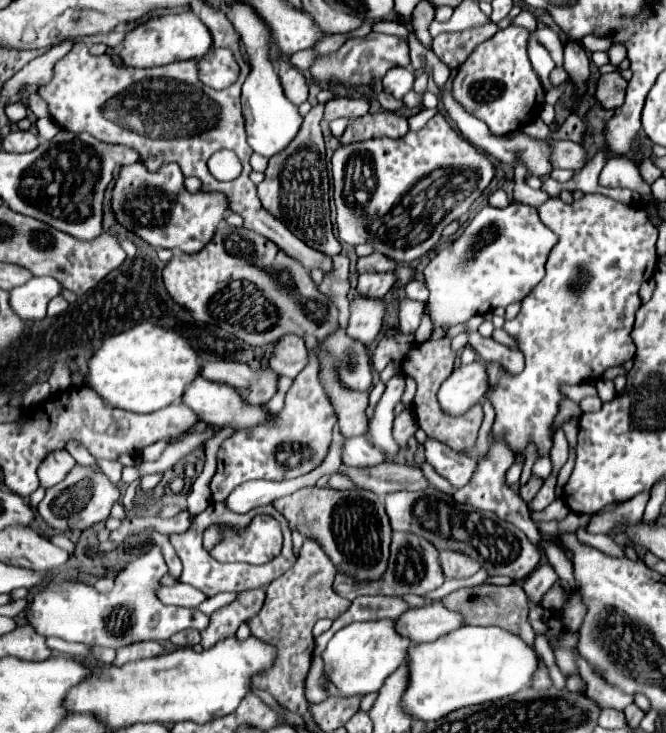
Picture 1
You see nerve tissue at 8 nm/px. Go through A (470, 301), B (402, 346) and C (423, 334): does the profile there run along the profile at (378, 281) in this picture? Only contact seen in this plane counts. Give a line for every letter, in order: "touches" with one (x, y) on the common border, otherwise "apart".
A: apart
B: apart
C: apart

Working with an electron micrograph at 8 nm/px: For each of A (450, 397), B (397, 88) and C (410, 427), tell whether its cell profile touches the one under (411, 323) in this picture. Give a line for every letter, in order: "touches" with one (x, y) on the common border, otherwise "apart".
A: apart
B: apart
C: apart

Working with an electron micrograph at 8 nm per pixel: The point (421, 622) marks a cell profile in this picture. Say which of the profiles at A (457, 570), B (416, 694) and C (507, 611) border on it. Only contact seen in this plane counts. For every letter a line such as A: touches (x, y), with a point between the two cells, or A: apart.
A: apart
B: touches (440, 637)
C: touches (455, 611)

